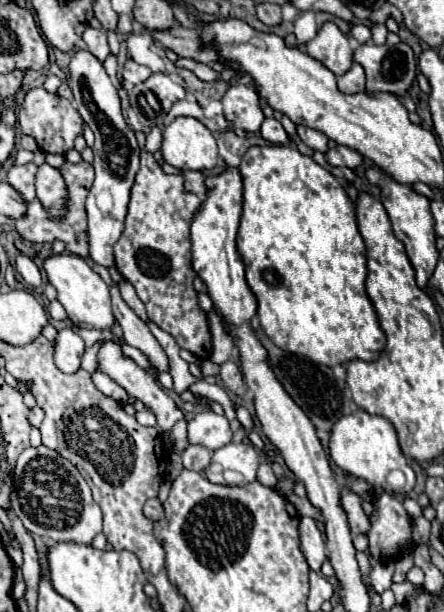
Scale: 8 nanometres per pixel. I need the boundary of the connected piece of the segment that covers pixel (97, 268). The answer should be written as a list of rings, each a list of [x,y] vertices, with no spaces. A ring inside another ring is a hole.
[[[93,263],[93,271],[101,275],[101,279],[109,285],[109,291],[111,291],[111,297],[113,297],[113,315],[115,319],[119,321],[121,329],[123,329],[123,335],[125,335],[125,341],[131,345],[131,347],[137,347],[141,349],[153,367],[161,369],[161,371],[167,371],[167,355],[163,353],[161,345],[157,343],[157,339],[153,337],[153,333],[149,331],[149,327],[131,311],[131,307],[123,301],[121,293],[119,293],[119,287],[113,283],[113,279],[109,277],[109,271],[103,267],[103,265],[97,265]]]

